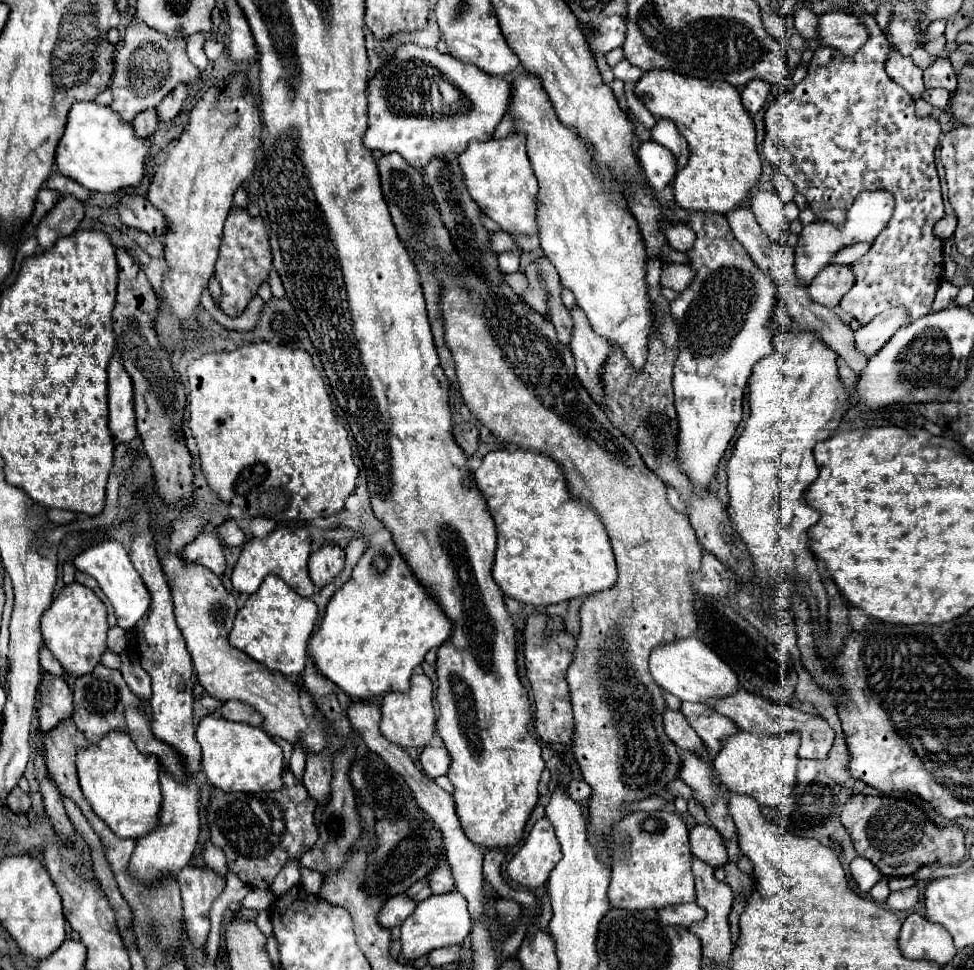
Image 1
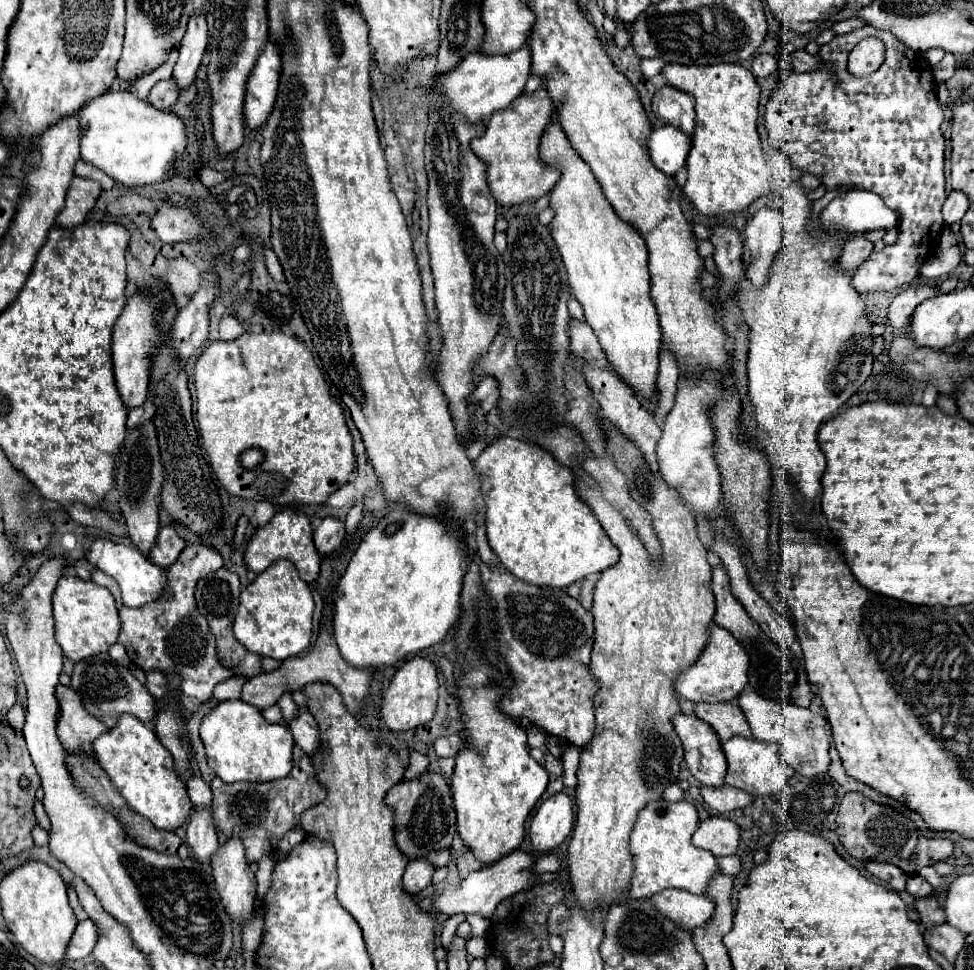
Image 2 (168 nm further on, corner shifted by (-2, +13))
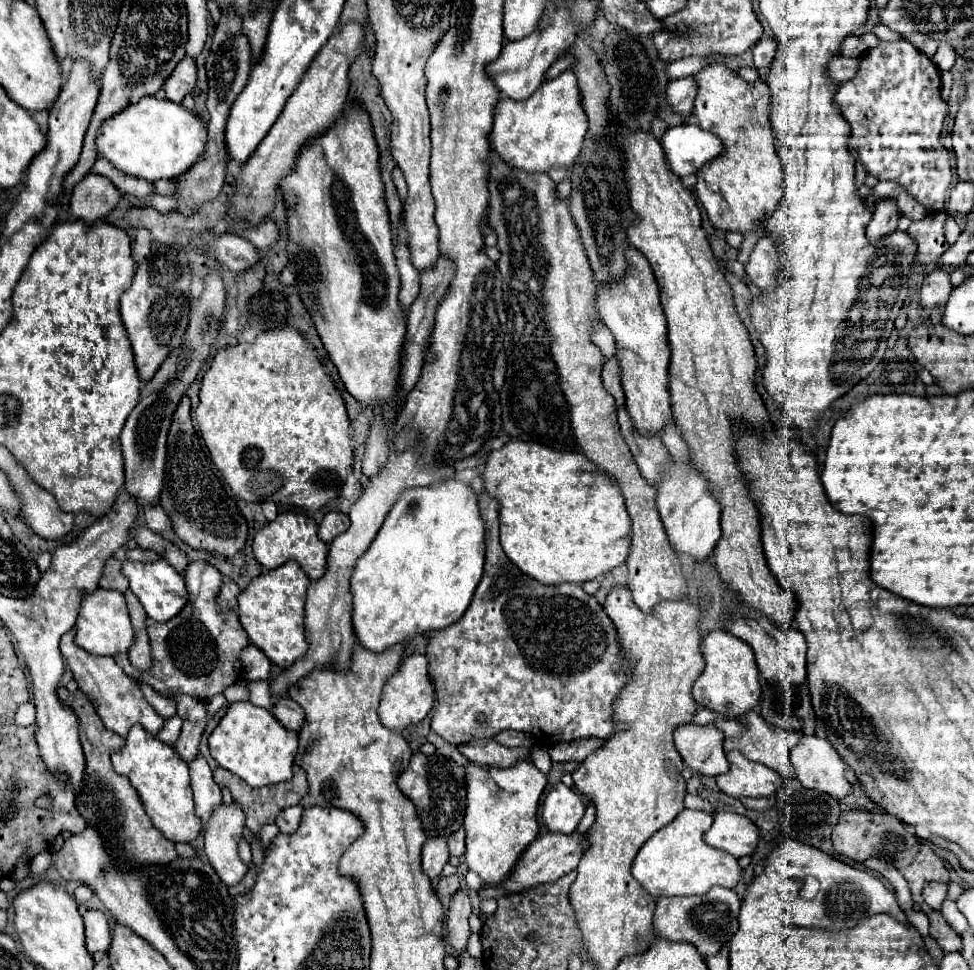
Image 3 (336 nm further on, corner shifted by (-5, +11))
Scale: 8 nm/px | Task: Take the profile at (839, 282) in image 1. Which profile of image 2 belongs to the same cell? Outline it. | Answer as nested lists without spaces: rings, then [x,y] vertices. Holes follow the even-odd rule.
[[[855,235],[853,239],[847,241],[847,245],[839,257],[839,267],[841,269],[859,267],[869,257],[871,251],[873,251],[873,241],[869,241],[865,235]]]

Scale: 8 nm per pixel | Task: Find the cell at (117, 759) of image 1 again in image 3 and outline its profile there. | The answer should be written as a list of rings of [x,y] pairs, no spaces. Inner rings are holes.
[[[138,723],[130,729],[126,745],[112,753],[112,763],[120,775],[130,777],[130,783],[136,789],[148,817],[152,819],[154,827],[164,833],[166,839],[170,839],[172,843],[190,843],[192,839],[196,839],[196,835],[202,831],[202,823],[194,813],[188,763],[182,761],[170,745],[150,735]]]

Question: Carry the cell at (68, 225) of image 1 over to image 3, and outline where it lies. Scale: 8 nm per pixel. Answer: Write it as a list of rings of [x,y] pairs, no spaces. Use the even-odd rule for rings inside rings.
[[[88,173],[70,193],[70,215],[82,219],[84,223],[94,223],[106,217],[120,199],[120,191],[112,185],[108,177]]]

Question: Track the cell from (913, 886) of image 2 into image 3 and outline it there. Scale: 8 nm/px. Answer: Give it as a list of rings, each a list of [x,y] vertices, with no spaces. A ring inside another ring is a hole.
[[[928,883],[922,891],[922,897],[924,901],[932,907],[932,909],[940,909],[944,897],[946,897],[946,885],[942,883]]]

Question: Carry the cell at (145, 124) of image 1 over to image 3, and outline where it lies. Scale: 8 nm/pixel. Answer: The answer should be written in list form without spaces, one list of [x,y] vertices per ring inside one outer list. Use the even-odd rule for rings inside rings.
[[[184,57],[182,63],[178,63],[178,67],[172,71],[170,79],[166,79],[166,83],[162,85],[166,99],[174,101],[174,103],[182,103],[182,99],[192,93],[196,83],[196,63],[190,57]]]

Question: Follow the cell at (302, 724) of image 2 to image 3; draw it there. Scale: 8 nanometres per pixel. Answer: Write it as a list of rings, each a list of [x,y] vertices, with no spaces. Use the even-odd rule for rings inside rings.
[[[280,697],[276,707],[274,707],[274,717],[292,731],[300,731],[302,723],[306,719],[302,707],[298,707],[298,703],[294,703],[290,697]]]

